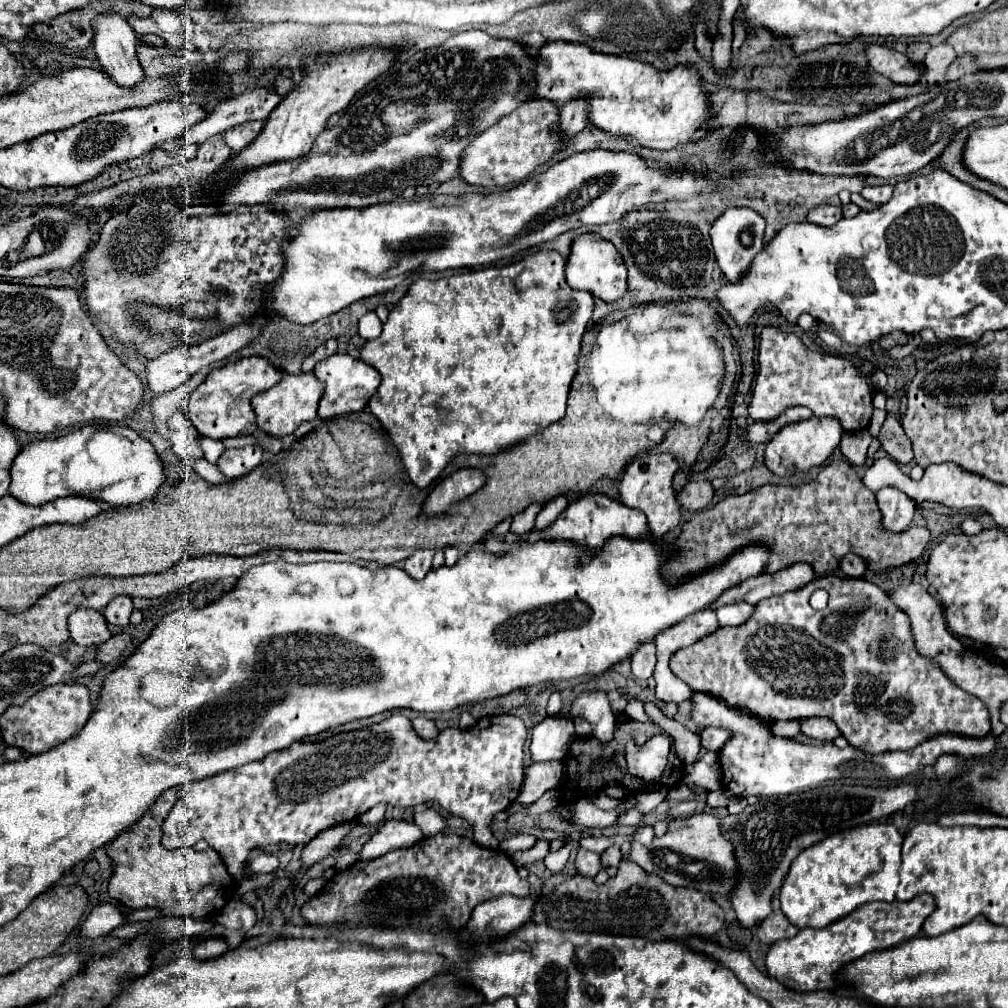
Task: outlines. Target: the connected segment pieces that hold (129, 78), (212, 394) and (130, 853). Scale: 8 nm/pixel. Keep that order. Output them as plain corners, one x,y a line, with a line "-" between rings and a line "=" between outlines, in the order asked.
109,13
95,17
93,29
95,29
93,47
103,67
103,73
107,73
107,77
113,77
113,81
119,81
119,87
123,89
135,89
137,85
141,85
145,81
145,73
137,61
137,35
129,27
129,23
123,21
119,15
=
245,357
233,363
227,363
221,369
213,369
207,379
189,393
187,397
187,419
189,423
209,439
227,439
251,435
257,429
255,413
251,407
251,397
271,389
281,381
281,371
265,357
=
181,787
167,789
129,833
123,833
111,841
107,847
107,855
113,863
109,895
131,909
155,907
161,911
159,917
187,917
201,921
225,907
225,903
233,897
235,879
227,873
219,853
215,859
215,849
211,847
205,851
195,851
193,847
169,851
161,845
163,821
179,797

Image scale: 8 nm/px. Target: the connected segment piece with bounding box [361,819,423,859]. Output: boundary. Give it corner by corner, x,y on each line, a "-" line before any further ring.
385,819
377,833
361,849
361,859
375,859
393,849
415,845
423,837
423,831
415,823
403,819

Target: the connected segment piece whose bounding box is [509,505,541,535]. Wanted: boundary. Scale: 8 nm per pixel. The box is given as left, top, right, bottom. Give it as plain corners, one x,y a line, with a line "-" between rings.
529,505
523,513
517,513
513,517
509,531
515,533
515,535
523,535
523,533
531,531
533,529
533,523
535,523
535,517
537,517
539,511
541,511
541,505

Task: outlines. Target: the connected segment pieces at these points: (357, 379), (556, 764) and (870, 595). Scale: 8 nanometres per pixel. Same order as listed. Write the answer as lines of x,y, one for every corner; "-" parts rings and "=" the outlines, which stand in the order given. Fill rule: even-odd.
335,353
335,355
319,361
313,373
319,381
325,383
325,393
319,401
319,417
321,419
329,419
329,417
343,415
343,413
363,411
381,383
381,375
375,367
371,367
363,359
355,359
347,353
343,353
343,355
=
545,761
545,763
531,763
525,769
523,791
515,799
521,805
531,805
537,801
545,791
559,787
565,779
565,767
561,761
=
825,575
809,581
797,591
763,599
755,605
755,613
743,625
737,625
735,629
719,627
701,641
675,651
669,659
669,667
693,691
723,699
731,707
749,709
749,713
761,721
775,723
779,719
805,719
813,715
827,717
839,727
849,745
873,755
907,751
937,735
955,733
981,739
991,731
987,705
975,695
967,695
939,671
931,659
917,653
907,613
903,613
885,591
865,579
-
815,589
825,589
829,593
829,605
823,611
815,611
809,605
809,597

